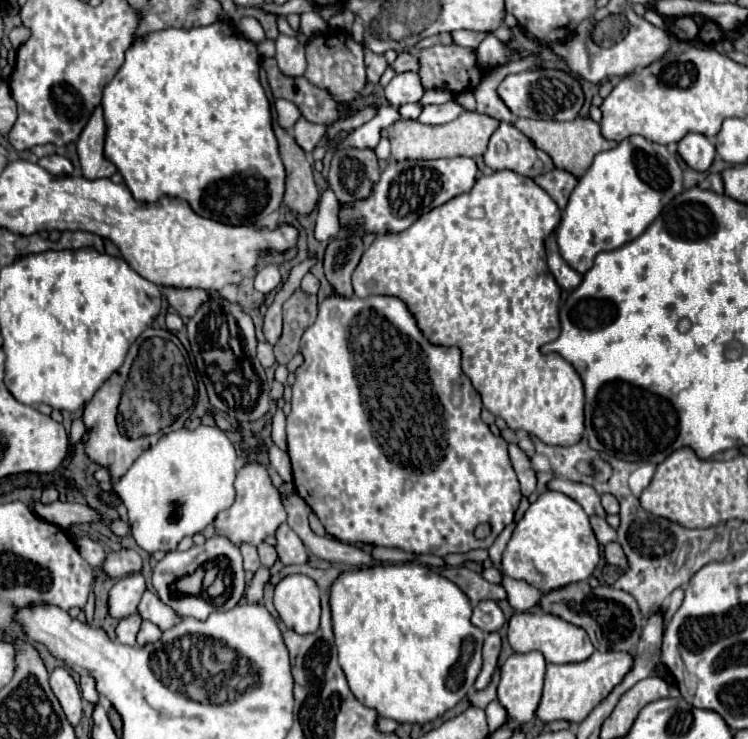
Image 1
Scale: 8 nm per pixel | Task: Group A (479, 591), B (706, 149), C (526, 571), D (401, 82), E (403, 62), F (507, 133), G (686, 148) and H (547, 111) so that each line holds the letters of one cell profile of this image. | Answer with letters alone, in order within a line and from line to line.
A
B G
C
D
E
F
H

